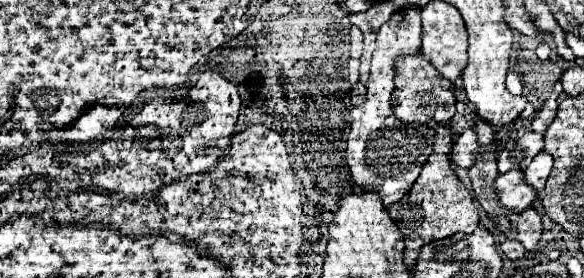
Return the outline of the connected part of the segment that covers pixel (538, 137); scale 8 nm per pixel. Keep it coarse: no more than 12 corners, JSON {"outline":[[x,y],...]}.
{"outline":[[522,134],[498,154],[498,172],[524,170],[544,148],[542,134]]}

